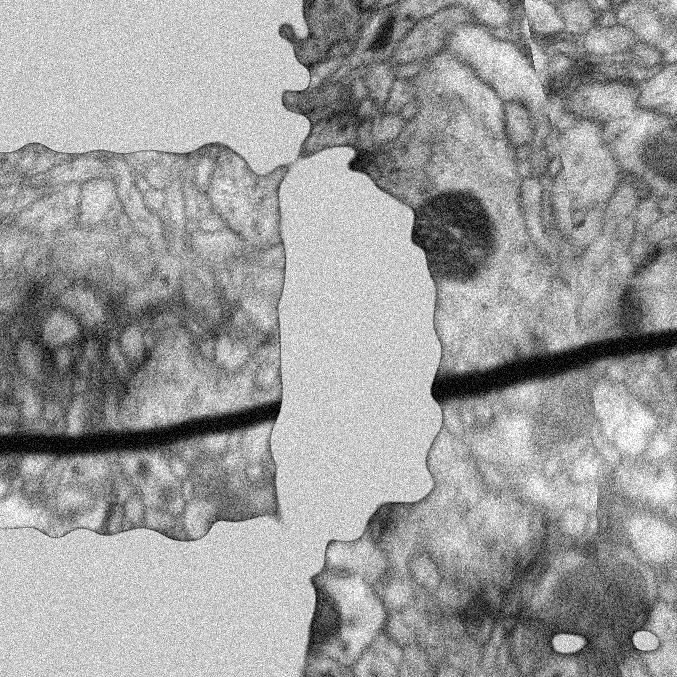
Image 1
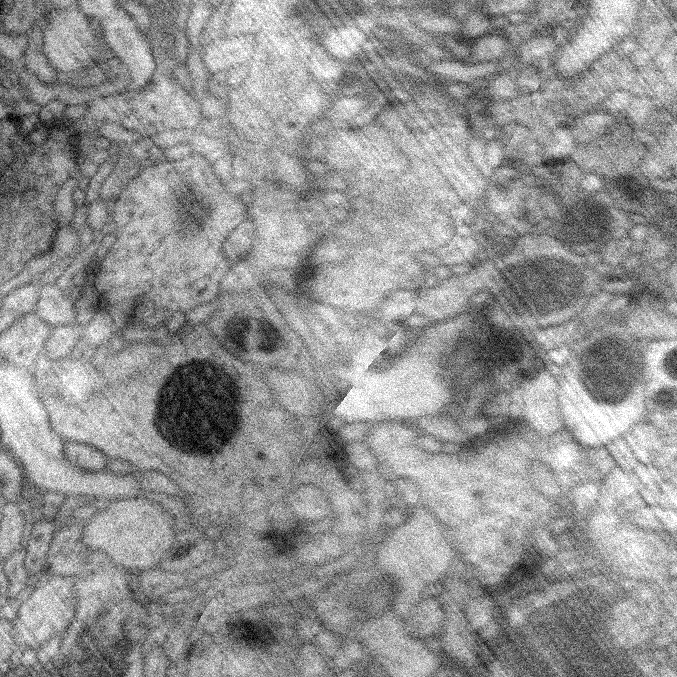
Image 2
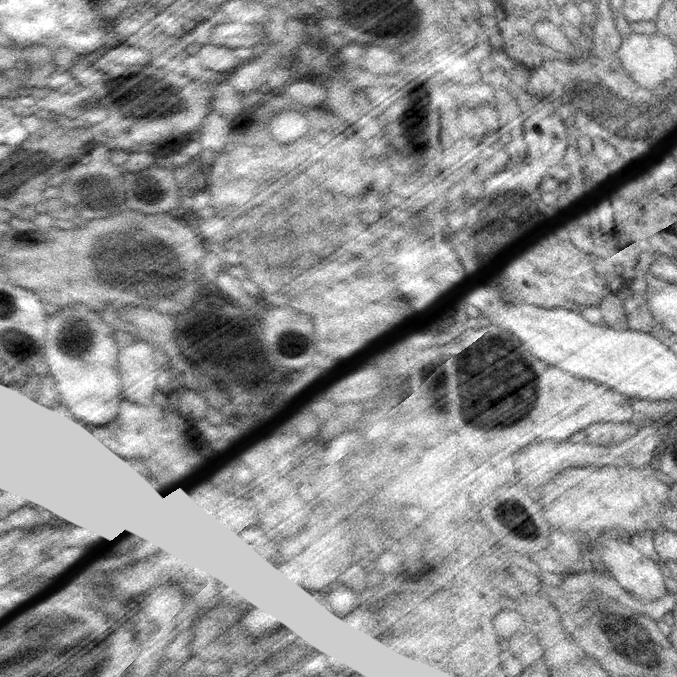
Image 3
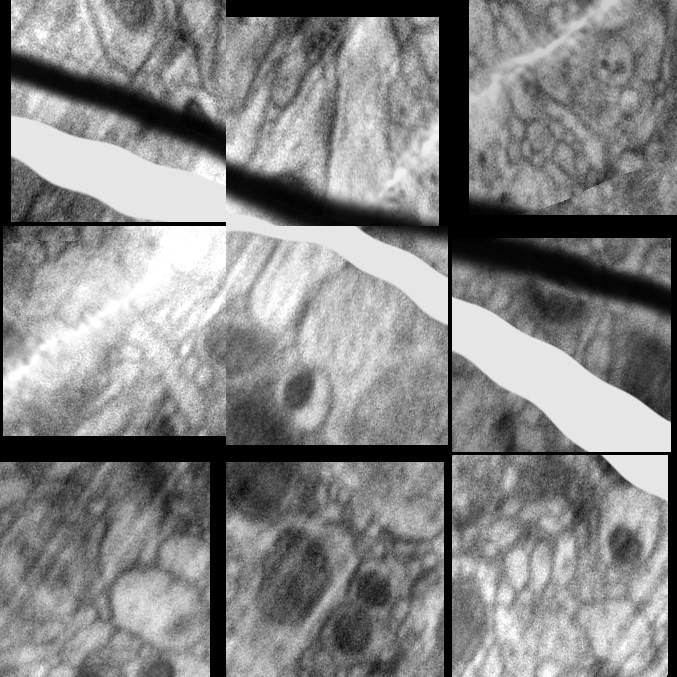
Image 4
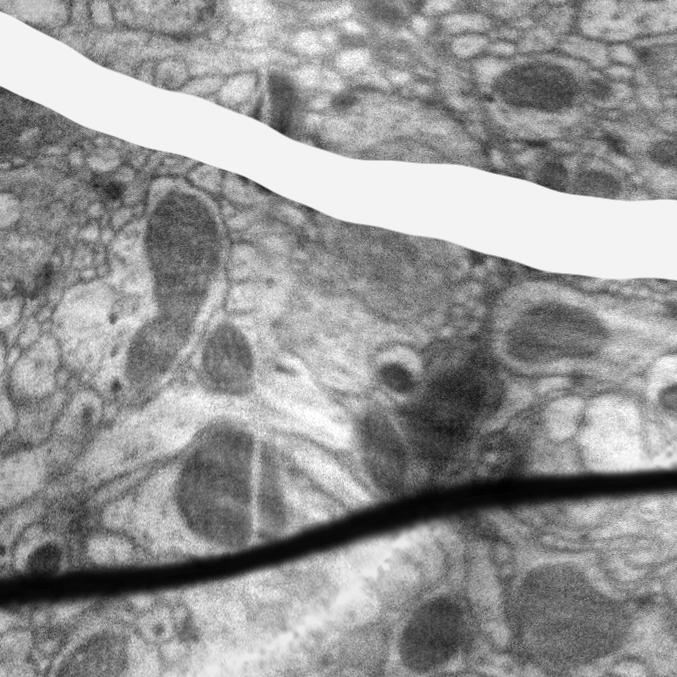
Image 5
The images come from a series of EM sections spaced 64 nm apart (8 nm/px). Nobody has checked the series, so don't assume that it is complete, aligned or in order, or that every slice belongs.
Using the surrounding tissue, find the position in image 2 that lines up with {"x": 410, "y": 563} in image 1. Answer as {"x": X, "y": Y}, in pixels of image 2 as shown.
{"x": 538, "y": 461}

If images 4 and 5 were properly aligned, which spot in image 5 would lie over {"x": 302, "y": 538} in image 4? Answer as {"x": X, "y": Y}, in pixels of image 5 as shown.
{"x": 512, "y": 337}

